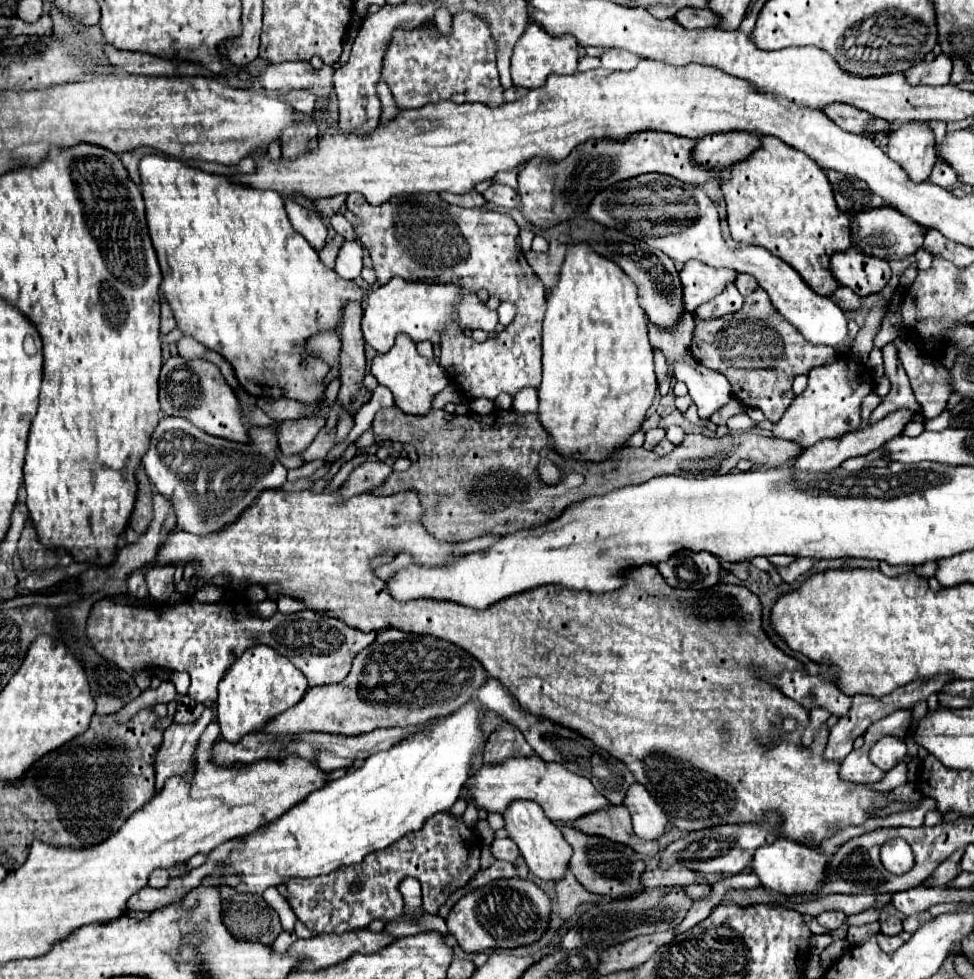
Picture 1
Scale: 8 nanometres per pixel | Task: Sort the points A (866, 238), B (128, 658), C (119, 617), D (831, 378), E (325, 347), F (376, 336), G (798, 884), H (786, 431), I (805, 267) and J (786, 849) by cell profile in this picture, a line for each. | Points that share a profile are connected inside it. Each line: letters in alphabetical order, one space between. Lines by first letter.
A
B C
D H
E
F
G J
I

